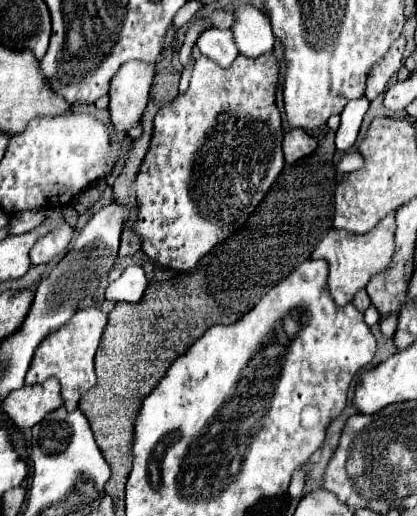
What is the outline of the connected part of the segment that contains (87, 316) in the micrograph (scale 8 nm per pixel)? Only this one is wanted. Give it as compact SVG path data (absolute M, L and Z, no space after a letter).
M92 306L92 308L84 308L84 310L76 310L72 314L72 318L60 326L58 330L50 332L40 346L36 348L36 354L32 358L30 370L26 374L26 384L32 382L44 382L48 378L58 378L60 386L62 386L62 398L64 398L64 406L68 410L76 410L78 400L84 392L88 392L90 388L96 386L96 374L94 374L94 354L98 350L100 344L100 336L104 332L104 326L108 322L108 316Z

